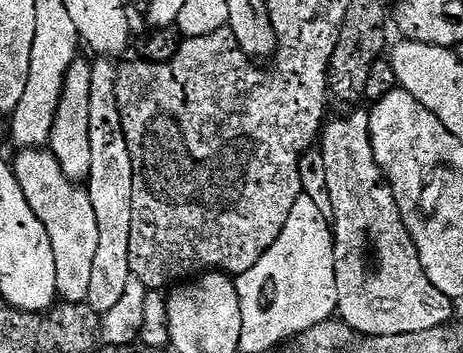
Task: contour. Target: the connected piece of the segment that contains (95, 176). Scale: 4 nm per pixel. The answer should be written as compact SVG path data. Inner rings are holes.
M98 60L91 63L90 79L90 147L91 165L86 181L90 204L98 220L98 253L94 256L94 272L90 276L90 292L86 303L93 312L105 315L117 307L126 292L130 268L130 224L132 223L132 181L134 168L130 148L122 132L122 118L118 112L116 95L117 63Z

